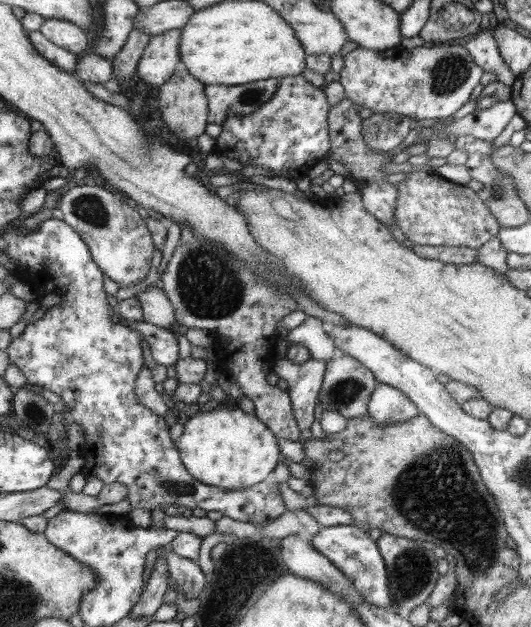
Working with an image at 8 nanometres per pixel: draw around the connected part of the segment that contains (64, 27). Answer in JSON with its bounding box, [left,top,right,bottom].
[38,18,89,55]

